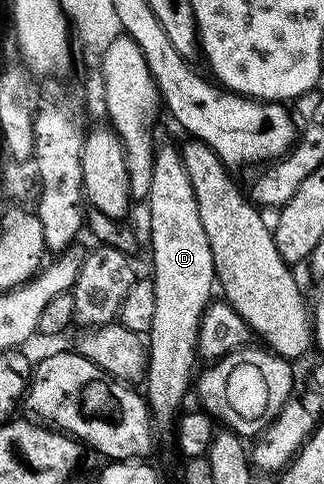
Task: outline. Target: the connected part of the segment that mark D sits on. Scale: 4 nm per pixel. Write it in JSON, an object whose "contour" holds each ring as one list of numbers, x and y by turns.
{"contour":[[169,144,162,148,160,145,154,151,154,173,151,175,148,204,149,244,153,247,151,279,155,314,147,333,149,363,143,380,143,392,149,402,149,411,154,417,158,421,172,421,182,411,181,403,185,400,185,391,188,388,190,391,191,381,195,376,193,362,199,358,197,334,201,329,203,314,214,299,217,276,211,243,199,218,195,190,192,189,191,179,184,169,180,151]]}

